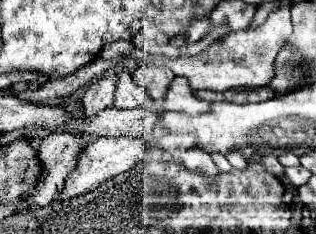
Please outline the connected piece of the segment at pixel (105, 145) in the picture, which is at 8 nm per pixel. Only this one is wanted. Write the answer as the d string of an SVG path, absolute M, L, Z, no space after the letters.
M98 137L94 141L90 141L78 155L78 163L76 167L68 173L66 181L64 181L64 189L60 193L60 199L72 199L84 193L90 193L94 189L98 189L104 181L114 179L116 175L130 171L138 161L148 159L148 161L162 161L162 163L180 163L176 161L172 155L168 153L160 153L160 151L152 151L146 153L144 157L144 139L140 137Z

